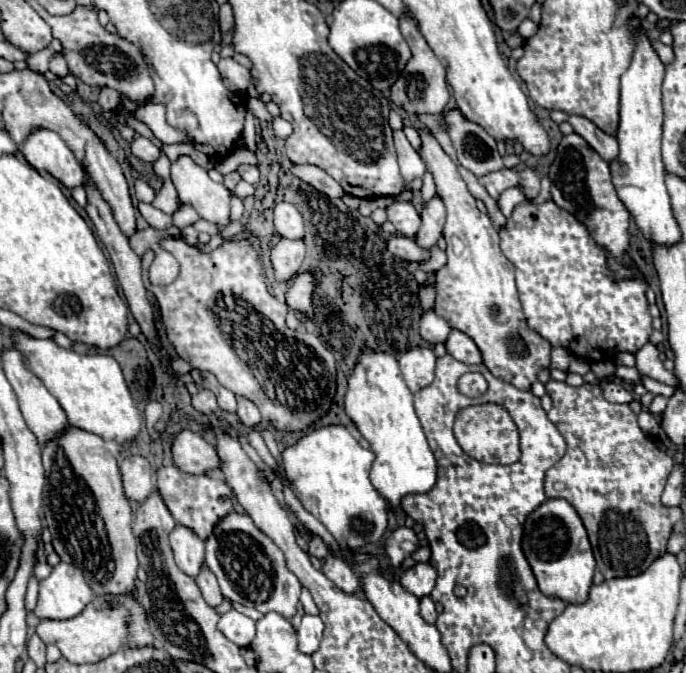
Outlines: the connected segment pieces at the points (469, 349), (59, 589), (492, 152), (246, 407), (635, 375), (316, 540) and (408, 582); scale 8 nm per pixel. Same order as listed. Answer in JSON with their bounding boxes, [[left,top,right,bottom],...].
[[446,330,482,364],[34,562,94,620],[442,108,504,178],[236,396,262,428],[616,366,640,384],[308,536,330,560],[400,562,438,598]]

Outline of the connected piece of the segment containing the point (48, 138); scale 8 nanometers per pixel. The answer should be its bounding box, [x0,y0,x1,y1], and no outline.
[20,128,84,188]

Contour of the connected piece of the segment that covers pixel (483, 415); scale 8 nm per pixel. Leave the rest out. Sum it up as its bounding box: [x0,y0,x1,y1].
[454,406,518,464]

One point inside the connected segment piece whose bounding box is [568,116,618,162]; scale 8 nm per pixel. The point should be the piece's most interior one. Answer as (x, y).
(606, 145)

